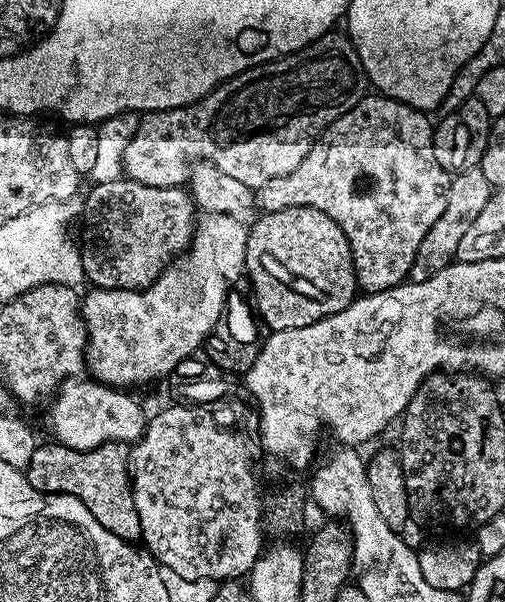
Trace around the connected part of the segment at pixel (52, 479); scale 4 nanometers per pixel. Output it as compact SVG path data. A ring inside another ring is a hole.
M105 441L95 449L76 451L67 445L49 444L39 444L32 451L32 459L24 470L28 483L32 483L32 487L36 487L36 491L44 494L67 493L80 499L80 503L84 503L84 507L88 507L88 511L92 511L92 515L96 515L96 523L100 523L100 527L112 531L112 535L116 535L120 539L131 543L137 542L141 538L142 532L140 531L140 515L136 515L136 503L134 502L130 467L131 446L124 441Z

